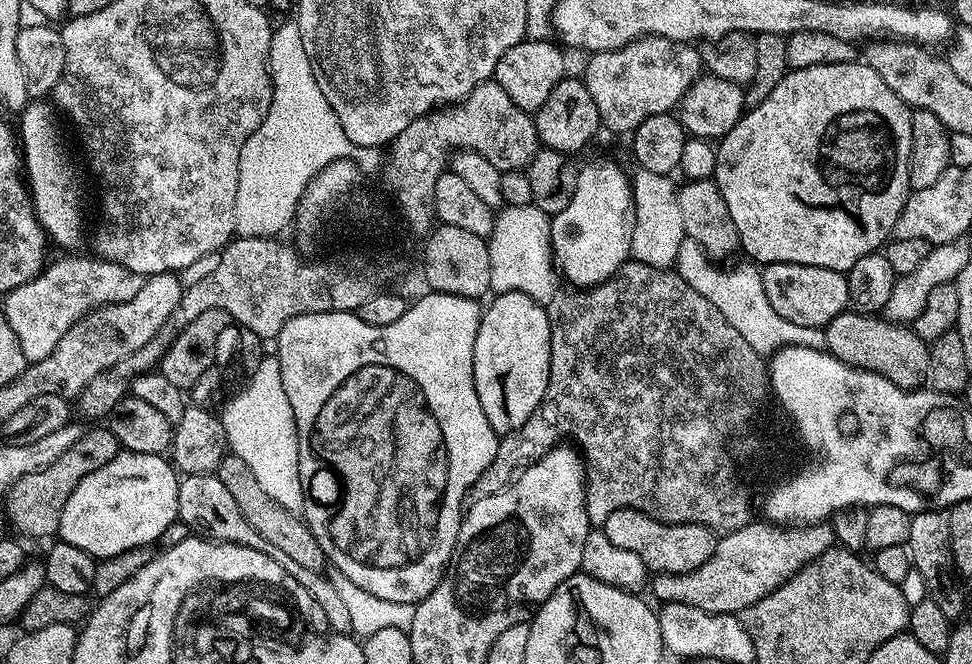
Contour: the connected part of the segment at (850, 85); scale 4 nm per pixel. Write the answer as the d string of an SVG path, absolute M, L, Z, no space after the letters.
M851 60L826 66L806 66L789 70L782 78L782 82L778 82L774 90L770 90L770 95L764 101L758 102L758 106L747 109L737 124L726 135L719 137L715 145L714 179L722 194L722 202L726 202L726 210L730 210L730 218L734 218L743 255L748 255L749 261L760 266L794 262L802 266L822 266L847 274L854 266L854 262L858 262L858 258L866 258L866 254L883 249L910 195L908 163L912 161L912 135L910 134L912 113L913 109L907 106L902 98L890 90L886 82L863 62Z

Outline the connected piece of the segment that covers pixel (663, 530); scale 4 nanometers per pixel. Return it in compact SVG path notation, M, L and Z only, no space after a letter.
M633 508L614 510L614 514L606 518L602 531L606 538L610 538L610 542L614 542L614 546L638 554L638 558L642 558L642 562L648 567L649 573L665 576L677 576L690 570L698 570L698 566L702 566L702 562L706 562L706 558L714 554L718 539L717 533L706 526L658 522L645 512Z

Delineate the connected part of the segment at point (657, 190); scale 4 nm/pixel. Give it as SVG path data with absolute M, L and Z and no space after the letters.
M639 170L635 175L631 177L632 201L636 207L631 259L655 268L671 269L685 238L677 181L672 176L650 174L650 170Z

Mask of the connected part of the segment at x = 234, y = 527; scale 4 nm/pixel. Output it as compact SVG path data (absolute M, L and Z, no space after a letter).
M194 474L193 476L184 476L178 486L178 519L183 522L189 530L195 535L203 536L210 540L222 540L224 542L234 542L250 546L254 550L262 550L270 554L270 558L283 561L284 555L278 546L270 546L258 530L246 522L242 510L238 510L238 502L222 486L222 482L214 474Z

